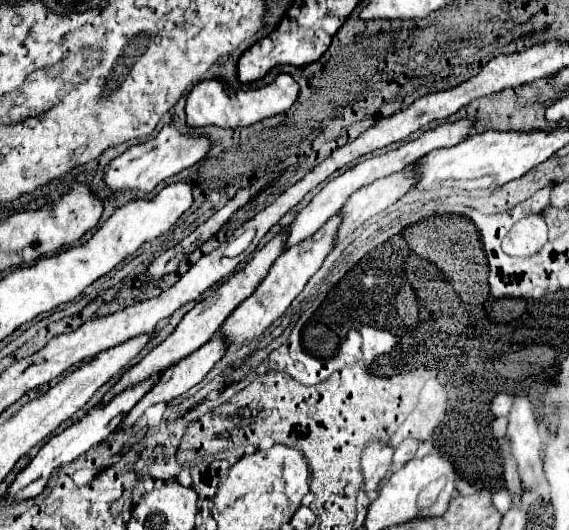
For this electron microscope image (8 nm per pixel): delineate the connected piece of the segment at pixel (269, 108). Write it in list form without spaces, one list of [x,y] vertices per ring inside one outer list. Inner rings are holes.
[[[286,73],[278,75],[270,85],[264,85],[260,89],[238,91],[236,95],[232,95],[232,91],[222,81],[206,79],[194,85],[186,97],[186,121],[190,127],[206,127],[206,125],[218,125],[224,129],[248,127],[254,125],[256,121],[286,111],[296,101],[296,97],[298,97],[298,83]]]

